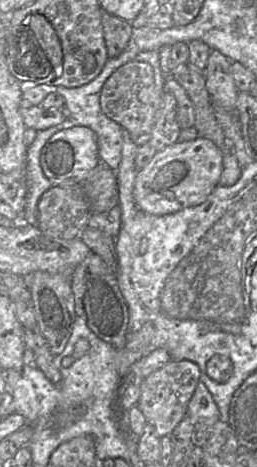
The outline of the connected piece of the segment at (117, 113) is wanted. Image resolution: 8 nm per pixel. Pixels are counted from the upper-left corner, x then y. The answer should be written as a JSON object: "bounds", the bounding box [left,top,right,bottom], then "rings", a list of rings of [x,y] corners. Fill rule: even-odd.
{"bounds":[100,60,162,147],"rings":[[[133,60],[120,66],[105,81],[100,92],[100,107],[109,119],[129,132],[131,140],[139,147],[151,139],[162,94],[155,89],[152,67],[146,62]]]}

